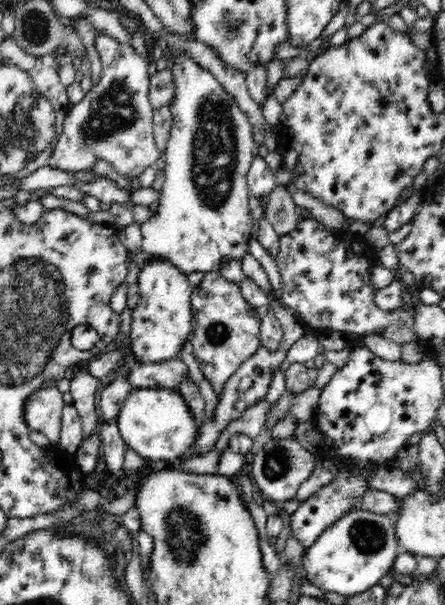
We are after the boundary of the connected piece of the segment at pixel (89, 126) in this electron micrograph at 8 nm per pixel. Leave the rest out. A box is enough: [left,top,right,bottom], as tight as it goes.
[49,21,160,178]

